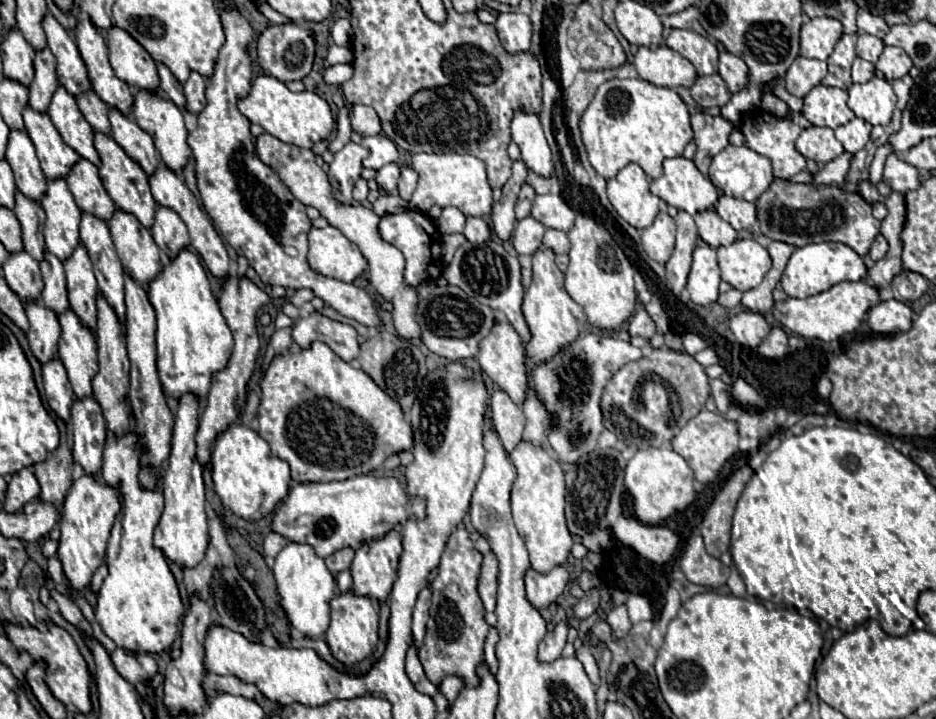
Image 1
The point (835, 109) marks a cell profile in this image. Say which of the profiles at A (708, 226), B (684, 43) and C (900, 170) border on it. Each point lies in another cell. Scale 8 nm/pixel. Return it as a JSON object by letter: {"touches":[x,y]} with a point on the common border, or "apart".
{"A":"apart","B":"apart","C":"apart"}

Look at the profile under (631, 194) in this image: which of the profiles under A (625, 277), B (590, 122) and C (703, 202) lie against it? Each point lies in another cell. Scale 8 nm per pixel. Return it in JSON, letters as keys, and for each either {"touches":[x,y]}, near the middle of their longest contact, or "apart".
{"A":"apart","B":{"touches":[626,165]},"C":{"touches":[657,196]}}

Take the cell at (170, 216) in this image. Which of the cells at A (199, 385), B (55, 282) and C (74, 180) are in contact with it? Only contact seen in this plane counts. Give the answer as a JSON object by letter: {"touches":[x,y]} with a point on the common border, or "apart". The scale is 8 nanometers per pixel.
{"A":{"touches":[177,252]},"B":"apart","C":"apart"}

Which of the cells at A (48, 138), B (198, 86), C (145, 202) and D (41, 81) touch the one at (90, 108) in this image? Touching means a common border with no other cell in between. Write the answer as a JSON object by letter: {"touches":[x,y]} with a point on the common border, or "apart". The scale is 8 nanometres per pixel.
{"A":"apart","B":"apart","C":{"touches":[101,131]},"D":"apart"}

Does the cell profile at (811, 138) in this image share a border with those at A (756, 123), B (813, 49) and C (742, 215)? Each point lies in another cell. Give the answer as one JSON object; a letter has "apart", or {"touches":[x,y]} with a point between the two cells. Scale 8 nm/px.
{"A":{"touches":[796,148]},"B":"apart","C":"apart"}

